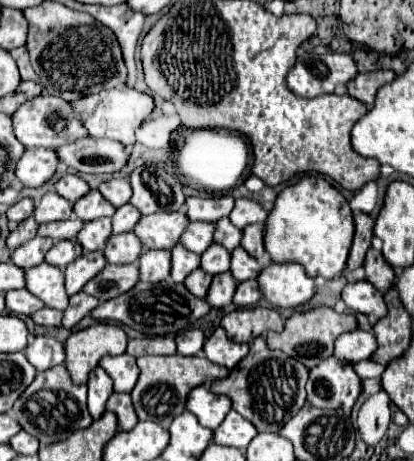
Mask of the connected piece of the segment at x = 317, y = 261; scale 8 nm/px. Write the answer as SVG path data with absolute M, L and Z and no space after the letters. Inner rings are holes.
M304 175L298 183L288 185L278 193L272 211L264 223L264 247L272 261L294 261L306 269L308 277L332 279L346 265L350 243L354 237L352 211L344 195L326 179Z

